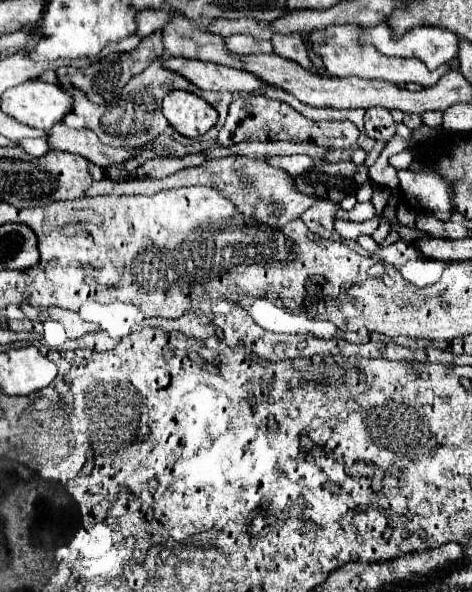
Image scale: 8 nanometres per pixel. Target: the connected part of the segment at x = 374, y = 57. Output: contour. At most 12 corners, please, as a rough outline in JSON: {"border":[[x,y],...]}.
{"border":[[359,25],[309,35],[331,77],[355,75],[431,87],[429,71],[415,57],[385,57],[361,43]]}

